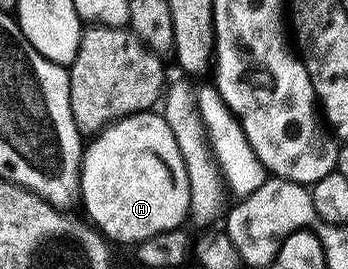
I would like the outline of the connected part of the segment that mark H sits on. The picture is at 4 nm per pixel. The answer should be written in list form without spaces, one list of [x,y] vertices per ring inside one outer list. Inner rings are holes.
[[[148,110],[128,115],[90,143],[81,157],[81,199],[93,218],[92,226],[106,240],[136,245],[186,222],[188,173],[175,135],[161,113]]]

